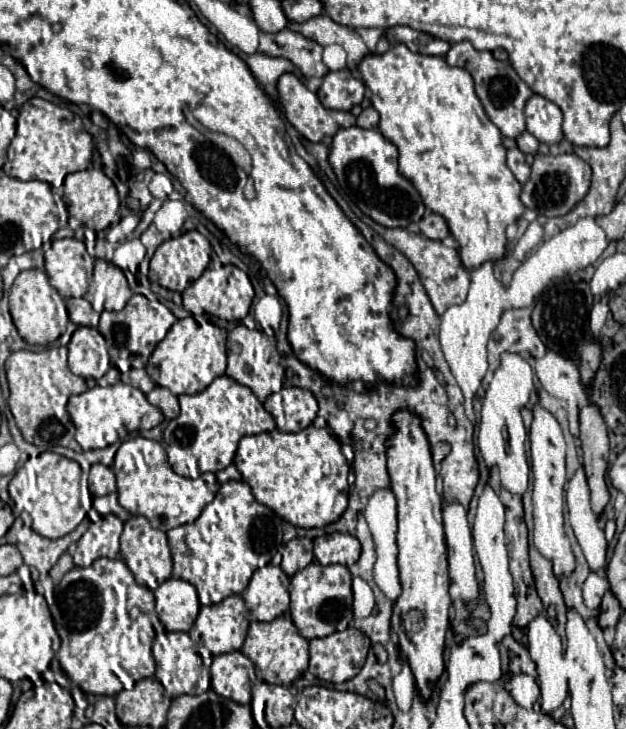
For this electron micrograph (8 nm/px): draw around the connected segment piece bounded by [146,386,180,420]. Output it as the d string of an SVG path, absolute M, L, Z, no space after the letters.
M156 386L150 394L146 394L148 402L156 408L162 410L162 414L172 420L180 414L180 406L178 406L178 398L168 390L168 388L162 388L162 386Z

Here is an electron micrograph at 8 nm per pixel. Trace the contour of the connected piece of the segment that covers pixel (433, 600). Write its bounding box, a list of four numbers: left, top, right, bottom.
[388,410,452,700]

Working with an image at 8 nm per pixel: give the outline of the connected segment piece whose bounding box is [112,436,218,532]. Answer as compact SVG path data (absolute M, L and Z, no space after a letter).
M142 436L122 442L114 456L112 470L116 474L116 492L120 506L134 516L148 518L152 528L158 528L162 532L194 522L204 506L214 500L218 487L216 475L211 472L202 474L198 480L178 476L168 464L164 448L156 440Z

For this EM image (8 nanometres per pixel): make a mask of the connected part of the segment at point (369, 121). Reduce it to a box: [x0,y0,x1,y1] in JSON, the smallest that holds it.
[356,108,378,128]

